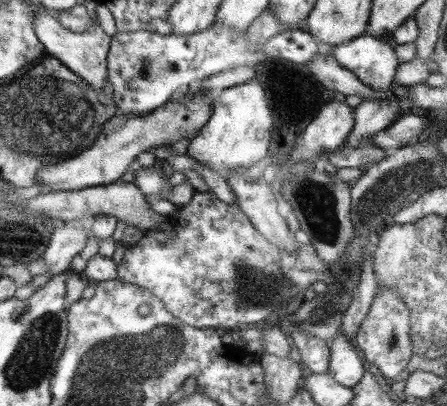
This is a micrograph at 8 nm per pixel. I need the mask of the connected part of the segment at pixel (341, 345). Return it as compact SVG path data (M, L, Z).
M343 335L333 338L333 342L328 344L329 374L339 385L343 387L353 387L363 375L363 359L359 351L345 340Z

